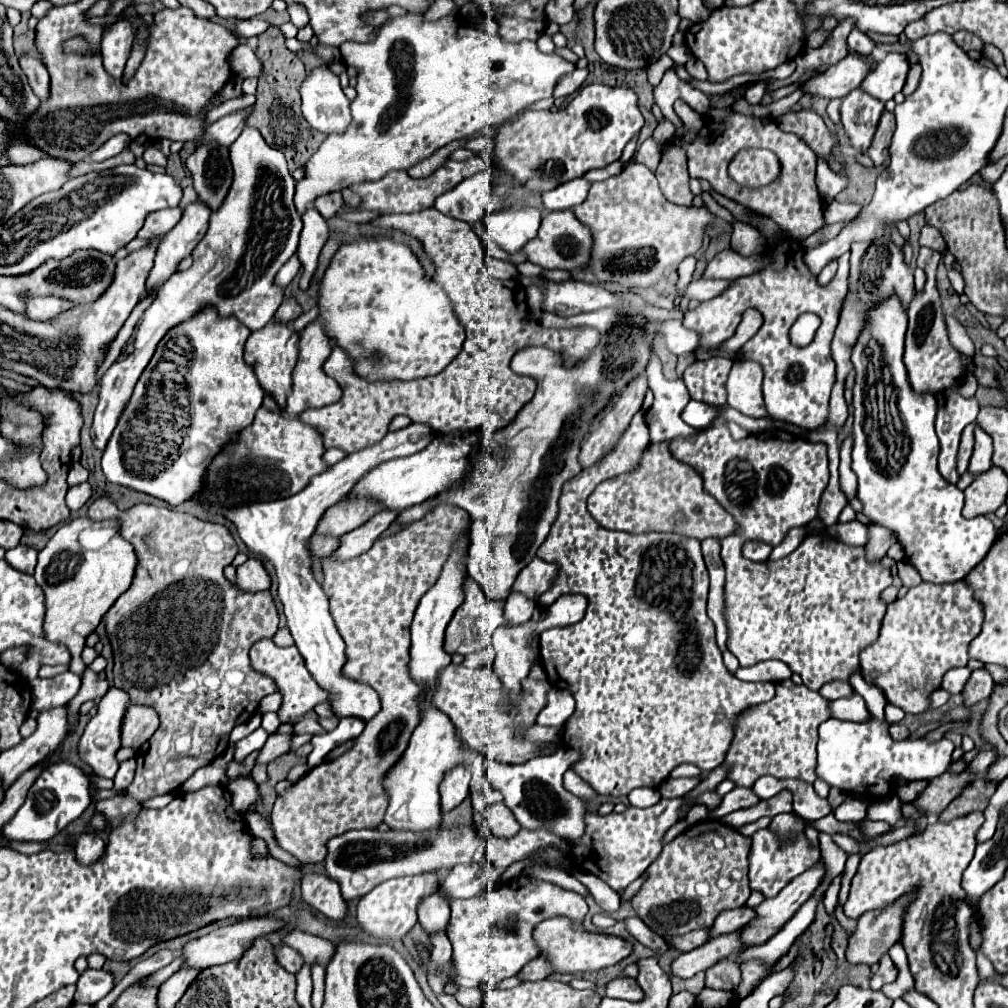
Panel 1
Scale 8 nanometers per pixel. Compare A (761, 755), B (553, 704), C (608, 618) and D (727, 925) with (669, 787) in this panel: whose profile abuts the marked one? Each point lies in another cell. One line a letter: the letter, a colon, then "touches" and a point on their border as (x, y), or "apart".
A: apart
B: apart
C: touches (699, 782)
D: apart

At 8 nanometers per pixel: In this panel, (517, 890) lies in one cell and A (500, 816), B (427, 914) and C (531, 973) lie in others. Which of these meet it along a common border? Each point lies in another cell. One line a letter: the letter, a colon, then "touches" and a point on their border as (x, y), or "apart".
A: apart
B: touches (449, 916)
C: touches (526, 963)

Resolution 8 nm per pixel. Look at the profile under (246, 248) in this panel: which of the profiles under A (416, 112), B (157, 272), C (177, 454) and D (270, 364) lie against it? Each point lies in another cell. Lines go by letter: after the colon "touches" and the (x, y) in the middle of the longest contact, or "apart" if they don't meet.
A: touches (293, 201)
B: touches (204, 235)
C: touches (156, 349)
D: touches (263, 326)

